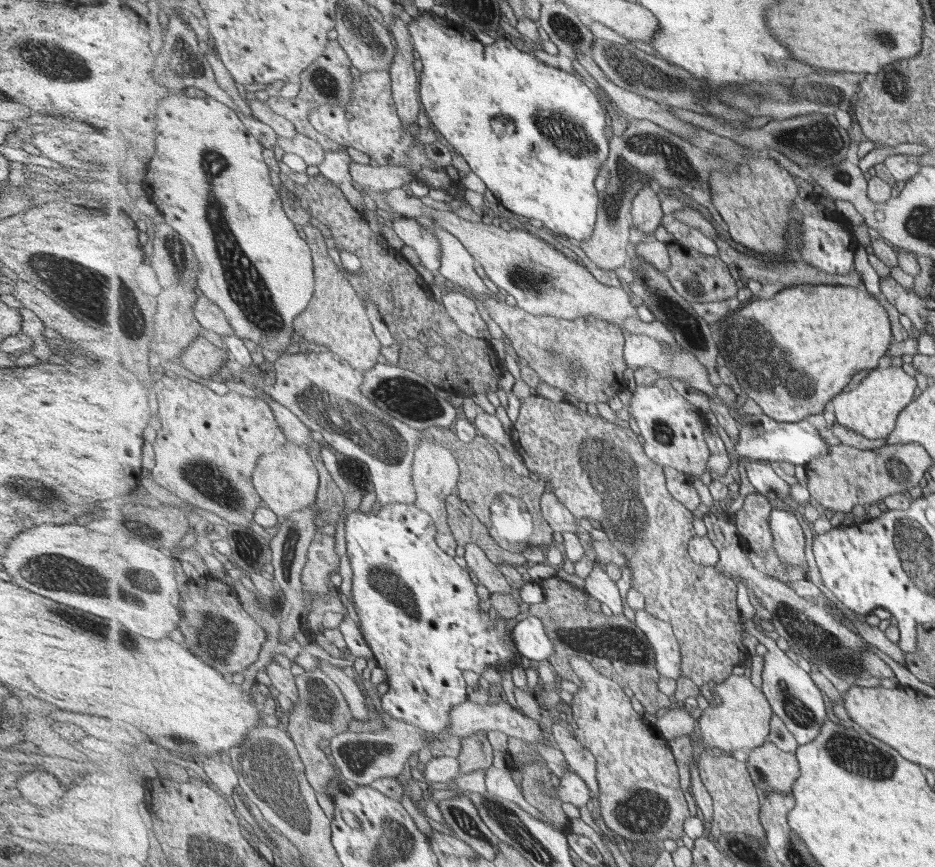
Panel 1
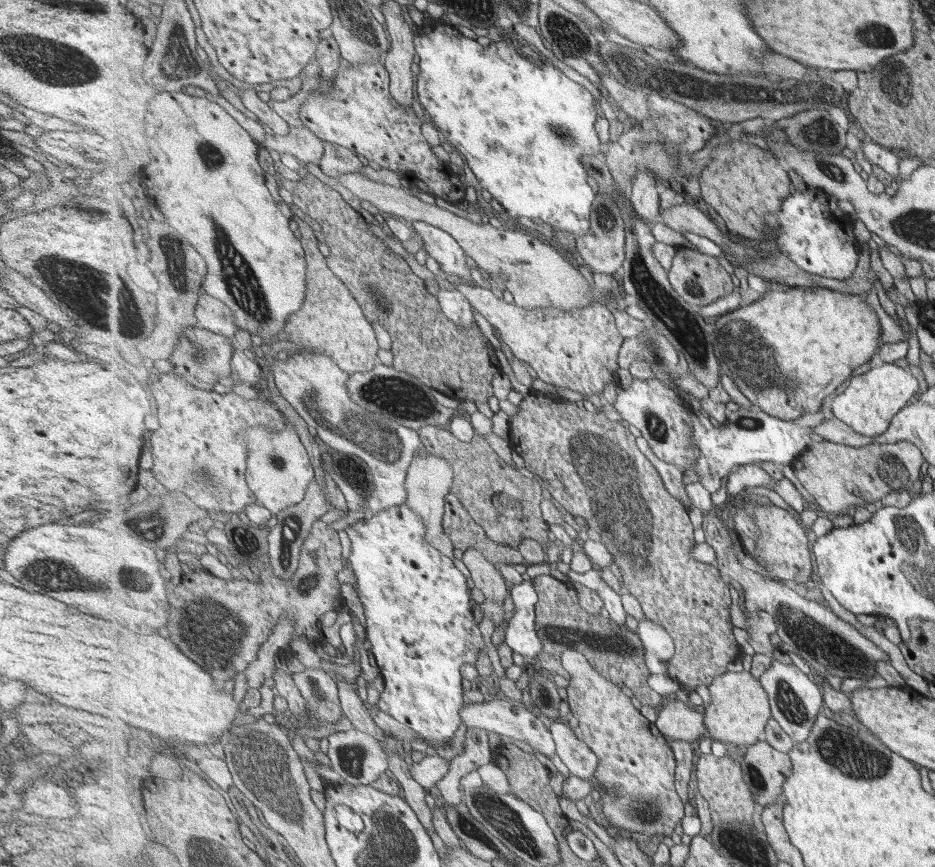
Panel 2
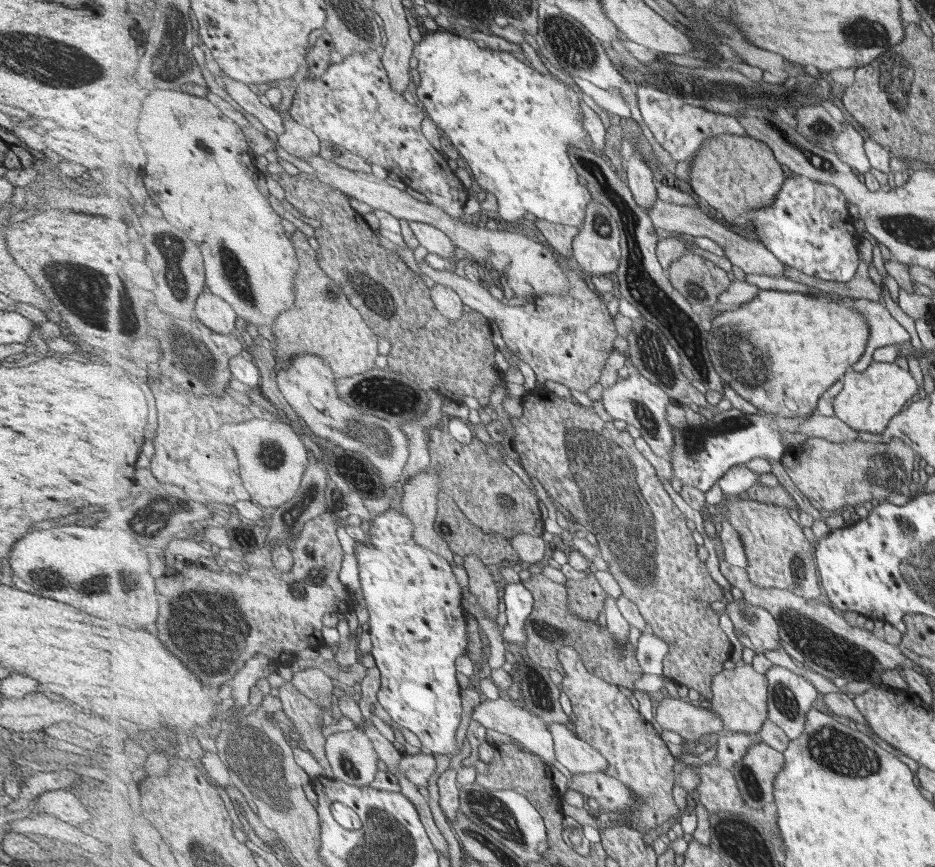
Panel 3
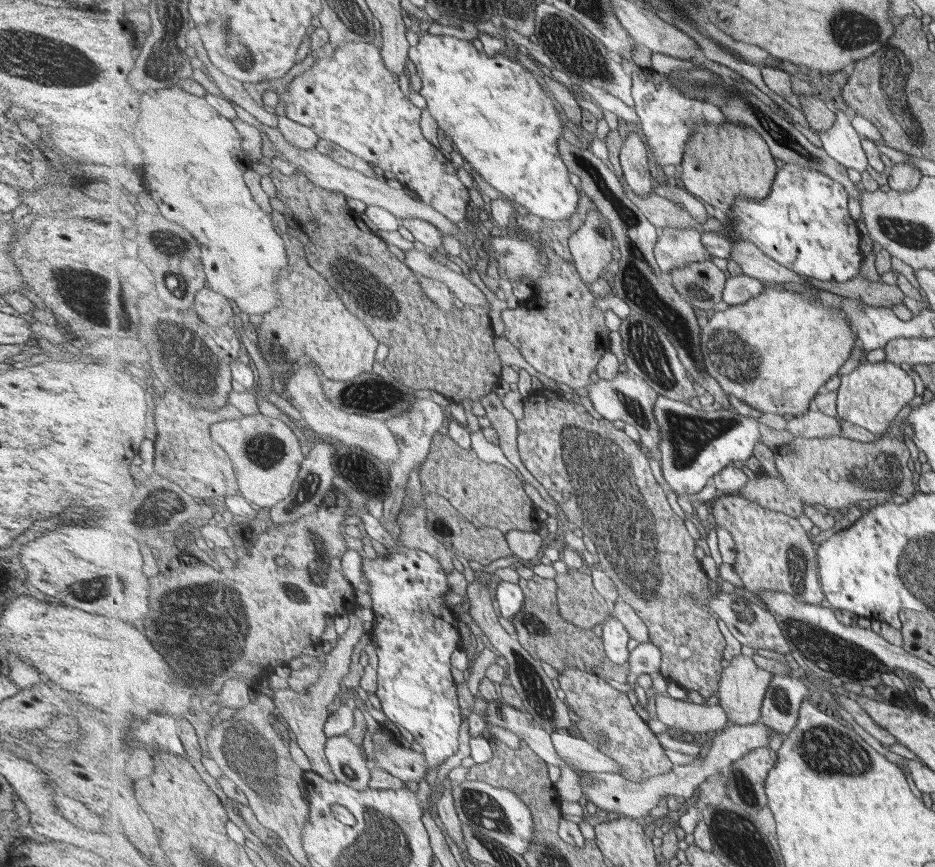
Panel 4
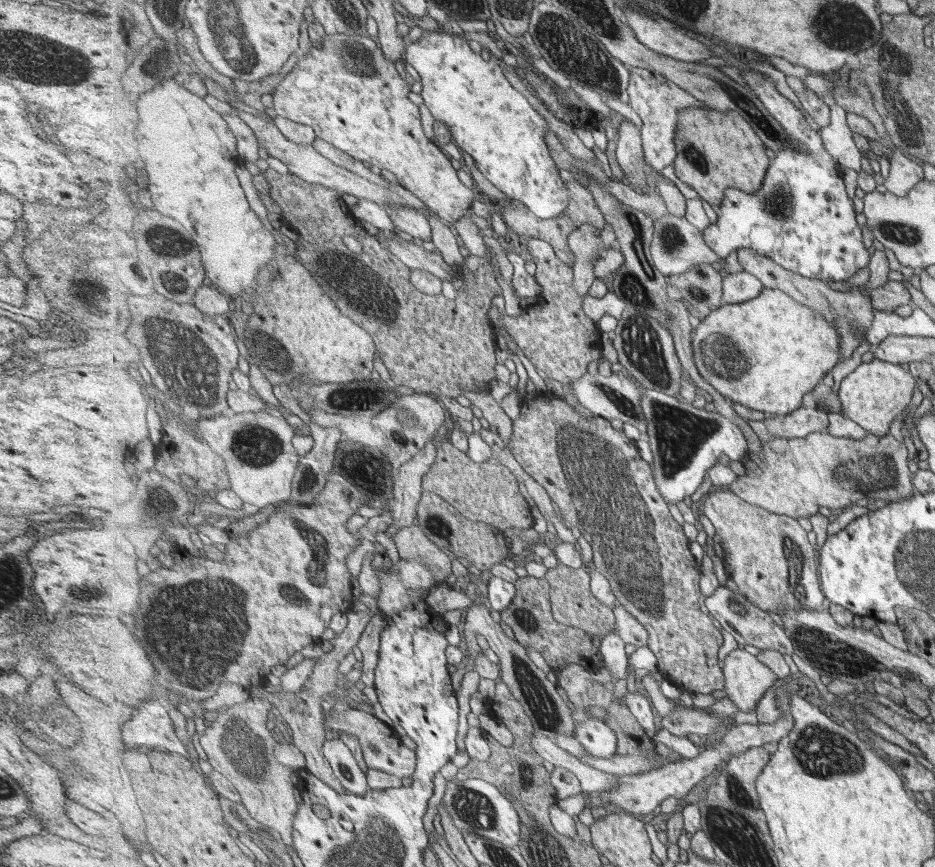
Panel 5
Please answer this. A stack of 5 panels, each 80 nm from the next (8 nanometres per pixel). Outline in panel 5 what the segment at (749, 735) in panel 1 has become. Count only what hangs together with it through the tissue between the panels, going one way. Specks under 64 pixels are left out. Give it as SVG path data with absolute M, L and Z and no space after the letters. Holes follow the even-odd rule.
M735 649L723 660L726 696L741 712L756 711L760 700L770 689L776 689L776 672L747 650Z

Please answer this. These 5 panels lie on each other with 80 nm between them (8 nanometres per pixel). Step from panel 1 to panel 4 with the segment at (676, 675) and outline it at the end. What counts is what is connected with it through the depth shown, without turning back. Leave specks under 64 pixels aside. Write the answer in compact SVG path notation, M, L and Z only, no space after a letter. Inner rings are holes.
M648 640L638 643L637 646L629 651L629 676L627 676L627 684L632 684L637 680L637 676L641 674L653 674L653 672L662 672L662 663L665 652L659 645Z

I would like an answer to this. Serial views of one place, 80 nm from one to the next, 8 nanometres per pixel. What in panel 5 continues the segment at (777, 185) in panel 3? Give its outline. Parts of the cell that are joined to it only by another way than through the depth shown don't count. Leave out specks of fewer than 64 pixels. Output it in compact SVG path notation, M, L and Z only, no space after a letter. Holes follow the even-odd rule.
M710 106L684 108L680 112L675 139L677 158L675 175L689 184L704 202L722 206L725 191L739 188L755 194L761 190L771 166L771 158L759 134L749 121L735 110L717 110Z

